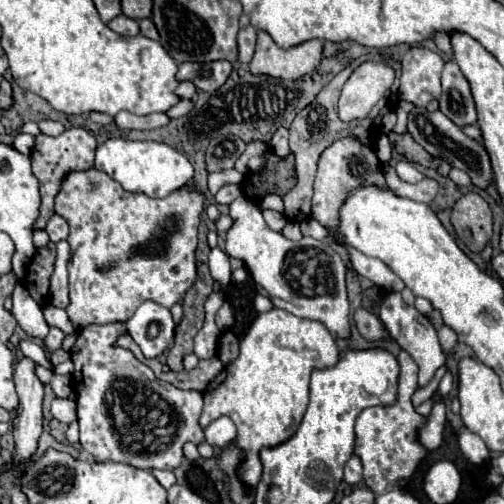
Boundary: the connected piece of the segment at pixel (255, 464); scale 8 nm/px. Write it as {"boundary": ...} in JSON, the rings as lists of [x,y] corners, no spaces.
{"boundary":[[[270,309],[266,313],[260,313],[252,327],[240,339],[240,352],[236,361],[230,363],[224,371],[218,373],[218,377],[208,385],[204,393],[204,411],[200,417],[200,425],[210,425],[214,419],[228,415],[238,429],[236,445],[246,453],[246,461],[240,465],[238,475],[248,487],[256,487],[260,481],[262,465],[258,459],[258,453],[262,447],[274,447],[286,439],[292,437],[296,429],[296,421],[304,417],[306,405],[309,403],[310,373],[314,369],[324,369],[336,365],[340,359],[340,351],[336,345],[334,335],[322,325],[320,321],[310,321],[302,317],[294,317],[292,313],[286,313],[284,309]]]}

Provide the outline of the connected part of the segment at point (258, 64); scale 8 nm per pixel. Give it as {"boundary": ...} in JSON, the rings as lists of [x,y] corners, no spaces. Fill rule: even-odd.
{"boundary":[[[258,31],[256,53],[250,61],[254,75],[272,75],[280,79],[298,79],[316,69],[322,59],[322,41],[310,39],[290,49],[278,47],[266,31]]]}

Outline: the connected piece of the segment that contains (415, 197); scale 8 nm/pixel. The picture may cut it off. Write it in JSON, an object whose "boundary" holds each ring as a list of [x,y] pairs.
{"boundary":[[[384,165],[384,177],[386,177],[386,185],[396,195],[406,197],[406,199],[412,199],[412,201],[420,201],[420,203],[430,203],[436,197],[438,189],[440,189],[440,185],[434,179],[430,179],[430,177],[426,177],[420,183],[414,183],[414,185],[402,181],[396,175],[396,171],[394,171],[392,165]]]}

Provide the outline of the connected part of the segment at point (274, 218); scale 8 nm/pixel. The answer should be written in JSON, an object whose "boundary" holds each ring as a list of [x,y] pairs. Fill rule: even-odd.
{"boundary":[[[264,209],[264,211],[262,211],[262,215],[264,215],[266,225],[268,225],[270,229],[274,229],[274,231],[282,231],[282,227],[288,223],[288,221],[286,221],[286,217],[284,217],[282,213],[272,211],[272,209]]]}

